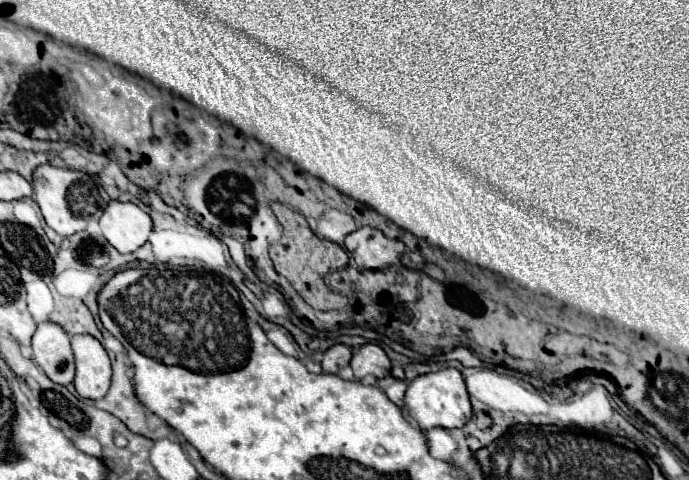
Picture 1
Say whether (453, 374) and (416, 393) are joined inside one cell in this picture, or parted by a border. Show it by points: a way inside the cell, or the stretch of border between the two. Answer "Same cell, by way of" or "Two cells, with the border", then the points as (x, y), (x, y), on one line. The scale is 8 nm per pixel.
Same cell, by way of (422, 386)

